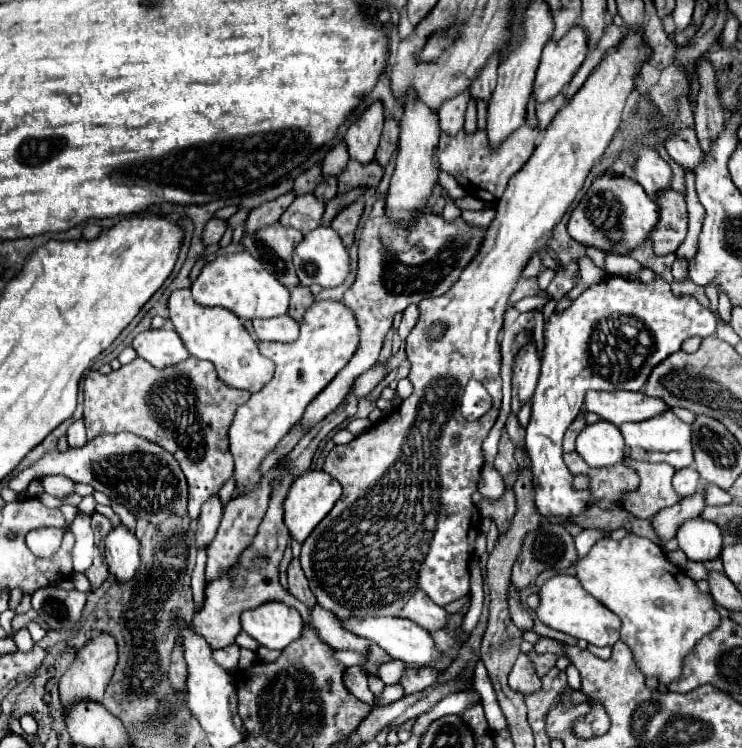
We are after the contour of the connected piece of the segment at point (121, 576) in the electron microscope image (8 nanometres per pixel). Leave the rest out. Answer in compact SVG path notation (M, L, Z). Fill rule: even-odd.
M116 526L106 536L104 556L108 562L108 570L116 582L128 582L138 572L140 568L138 548L140 548L138 538L132 532L128 532L126 526Z

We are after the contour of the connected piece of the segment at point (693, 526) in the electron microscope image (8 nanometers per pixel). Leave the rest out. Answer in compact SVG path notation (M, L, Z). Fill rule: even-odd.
M692 518L678 528L676 536L680 550L688 556L688 560L708 562L716 560L722 552L722 534L720 528L712 522Z

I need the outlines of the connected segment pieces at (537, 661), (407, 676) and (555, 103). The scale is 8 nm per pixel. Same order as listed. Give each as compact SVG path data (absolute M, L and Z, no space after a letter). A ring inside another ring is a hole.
M534 650L528 652L528 658L532 660L532 664L534 664L534 668L536 668L536 672L538 672L540 678L544 676L544 672L548 672L550 668L554 668L554 664L558 660L558 656L554 656L554 654L536 654Z
M406 670L404 672L404 690L406 694L420 692L422 688L428 688L436 682L436 672L434 670Z
M564 94L558 96L558 98L554 98L554 100L548 100L548 102L540 104L540 106L536 106L536 116L538 116L538 120L540 120L540 130L544 130L544 128L550 124L552 116L554 116L562 106L564 106Z

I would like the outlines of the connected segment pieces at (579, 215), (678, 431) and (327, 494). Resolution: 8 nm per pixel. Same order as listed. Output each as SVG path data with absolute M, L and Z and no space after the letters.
M602 174L592 182L590 190L574 208L568 222L568 234L582 246L592 246L606 254L626 256L648 240L650 232L658 224L658 218L658 204L652 198L648 198L648 194L644 192L644 188L640 188L638 182L626 176Z
M670 410L664 416L656 416L646 422L626 422L620 426L620 432L626 440L624 456L630 460L642 462L666 462L676 470L692 466L692 444L690 444L690 426L676 418Z
M308 470L308 472L300 474L292 482L290 492L288 492L286 500L284 500L284 524L288 526L292 540L302 544L308 538L308 534L320 524L320 520L332 510L332 506L340 498L340 494L342 494L340 482L334 480L332 476L328 476L326 472L322 472L322 470Z

